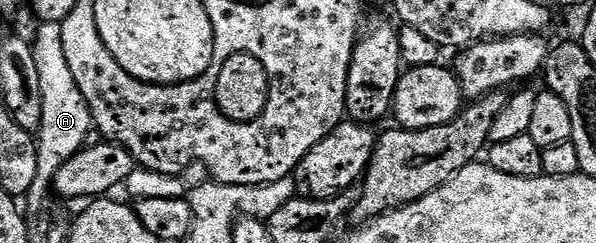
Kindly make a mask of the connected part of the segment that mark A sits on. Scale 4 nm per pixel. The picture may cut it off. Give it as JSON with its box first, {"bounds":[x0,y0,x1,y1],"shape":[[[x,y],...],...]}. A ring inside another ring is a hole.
{"bounds":[31,21,93,182],"shape":[[[45,21],[39,26],[36,41],[31,42],[34,63],[38,63],[38,83],[42,87],[42,123],[38,130],[38,178],[52,182],[56,169],[79,149],[85,148],[93,136],[92,112],[78,87],[62,47],[62,27],[58,21]]]}

